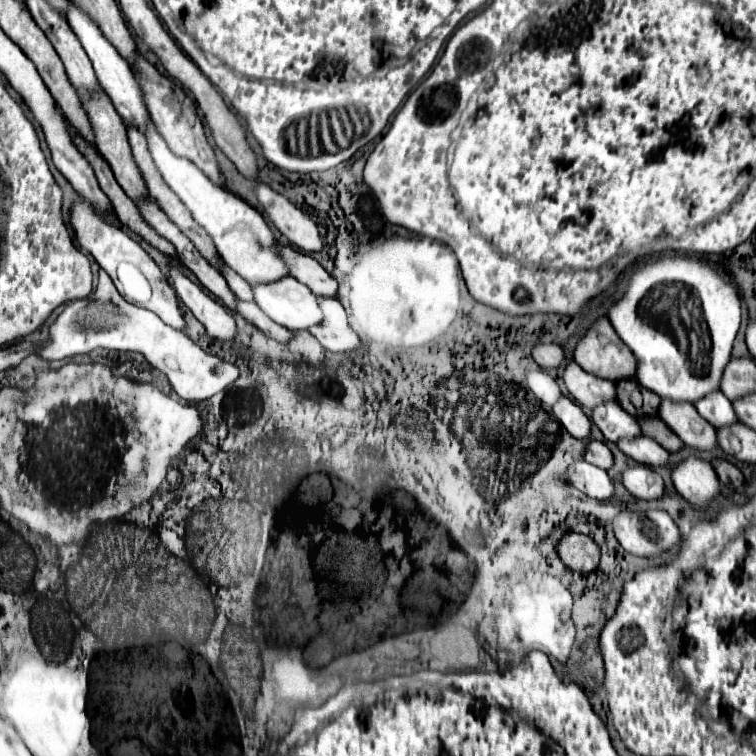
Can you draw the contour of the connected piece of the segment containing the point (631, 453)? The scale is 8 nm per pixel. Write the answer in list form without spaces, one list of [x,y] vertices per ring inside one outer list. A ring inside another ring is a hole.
[[[639,435],[637,439],[619,439],[617,447],[627,457],[643,465],[667,465],[669,463],[669,453],[647,435]]]

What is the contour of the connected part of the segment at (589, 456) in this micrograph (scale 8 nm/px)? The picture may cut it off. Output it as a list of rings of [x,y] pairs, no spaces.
[[[593,439],[587,443],[583,459],[597,465],[597,467],[601,467],[601,469],[609,469],[613,465],[613,455],[611,455],[609,447],[605,443],[593,441]]]

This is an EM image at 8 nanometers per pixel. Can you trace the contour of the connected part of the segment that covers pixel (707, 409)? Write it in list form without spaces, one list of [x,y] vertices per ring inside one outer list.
[[[713,391],[713,395],[707,395],[705,399],[699,399],[695,403],[695,409],[701,413],[703,419],[707,419],[713,427],[731,425],[737,421],[735,411],[731,407],[731,401],[723,395],[723,391]]]

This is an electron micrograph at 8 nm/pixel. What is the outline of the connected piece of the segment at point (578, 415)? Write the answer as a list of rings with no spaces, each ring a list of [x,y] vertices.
[[[561,395],[561,399],[557,399],[557,403],[553,405],[553,413],[561,421],[561,425],[573,437],[577,437],[577,439],[589,439],[591,421],[589,421],[589,417],[581,411],[581,407],[575,401],[571,401],[569,397]]]

